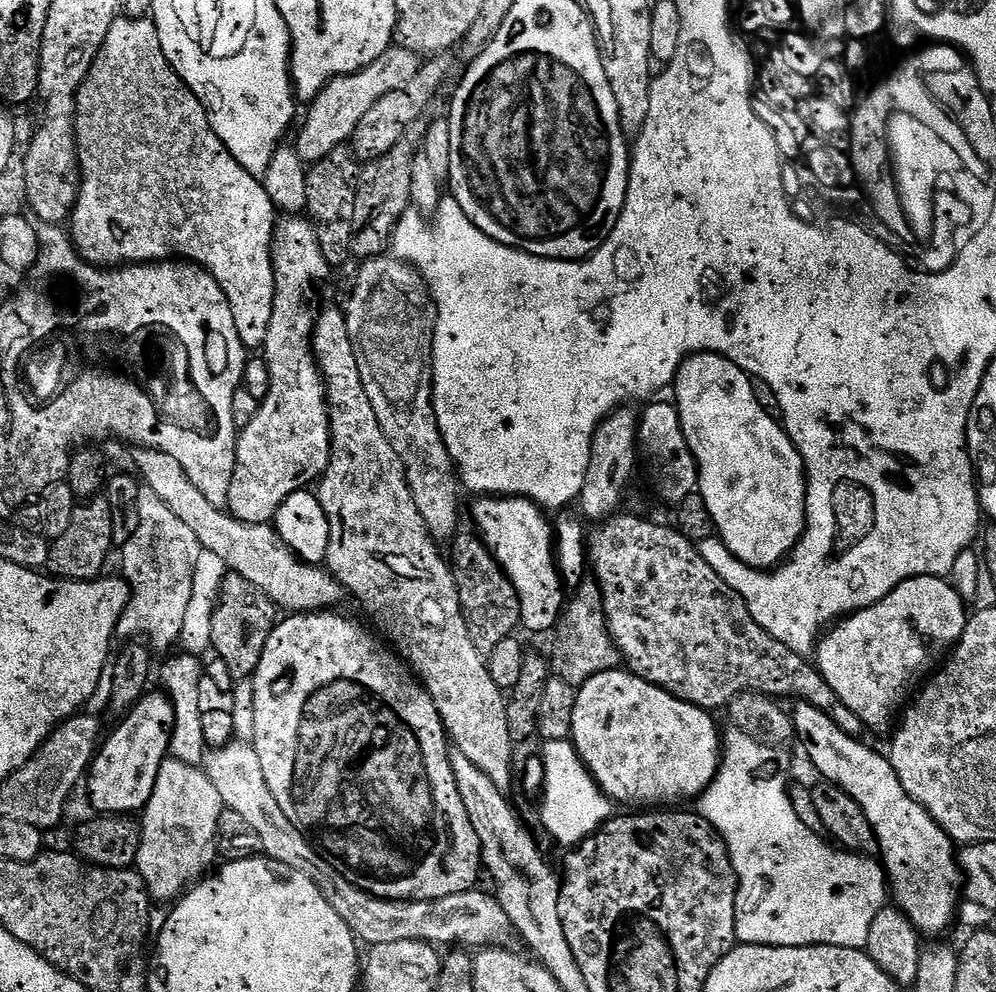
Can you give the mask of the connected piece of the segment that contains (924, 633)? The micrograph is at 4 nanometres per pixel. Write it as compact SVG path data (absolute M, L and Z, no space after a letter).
M915 576L899 584L890 595L876 604L863 608L860 612L853 612L851 616L829 627L814 653L814 663L826 682L830 682L830 690L834 690L834 694L838 694L838 698L842 698L842 702L846 702L846 706L850 706L850 710L854 710L854 714L862 718L865 729L884 728L892 719L895 721L898 713L905 707L909 699L908 691L916 676L922 675L931 666L932 660L951 653L955 648L966 630L969 615L963 598L947 579Z

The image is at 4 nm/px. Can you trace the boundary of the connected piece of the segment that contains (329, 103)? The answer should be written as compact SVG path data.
M393 46L387 48L374 62L370 62L370 66L349 76L334 78L328 83L315 100L307 105L308 117L304 120L304 129L294 141L296 153L304 160L305 165L314 165L326 158L330 150L347 145L358 122L362 122L366 110L370 110L370 106L378 102L378 98L390 94L390 90L402 90L402 86L406 86L406 82L411 82L414 74L418 74L421 63L421 57L416 53Z

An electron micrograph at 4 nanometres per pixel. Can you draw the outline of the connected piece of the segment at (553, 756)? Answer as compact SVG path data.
M568 740L562 742L547 742L542 748L542 760L544 756L544 809L541 807L538 812L539 823L544 823L544 828L560 844L575 846L588 836L593 836L607 820L611 820L614 815L613 801L609 800L599 786L596 779L588 773L588 768L582 761L580 755L576 753L576 747Z

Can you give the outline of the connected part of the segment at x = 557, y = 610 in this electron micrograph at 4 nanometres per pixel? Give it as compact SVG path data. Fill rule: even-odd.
M480 496L472 504L475 531L510 578L520 599L520 622L532 632L551 633L560 622L566 588L556 566L556 538L549 513L521 496Z

